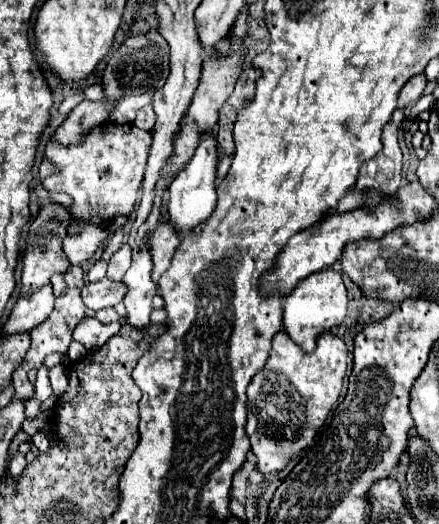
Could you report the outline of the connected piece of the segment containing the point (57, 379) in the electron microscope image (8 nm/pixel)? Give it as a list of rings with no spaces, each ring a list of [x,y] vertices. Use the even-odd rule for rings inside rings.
[[[55,366],[49,370],[49,382],[51,382],[51,388],[53,388],[53,394],[59,398],[65,390],[67,390],[67,370],[63,366]]]

